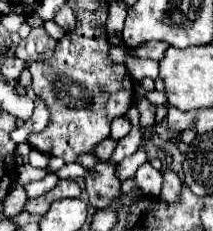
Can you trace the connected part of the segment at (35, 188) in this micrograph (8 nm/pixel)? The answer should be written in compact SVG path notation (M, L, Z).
M50 173L50 175L46 175L42 181L34 181L34 183L24 185L24 189L26 189L28 199L32 199L32 197L38 197L38 195L48 193L54 185L56 185L56 175L54 175L54 173Z

